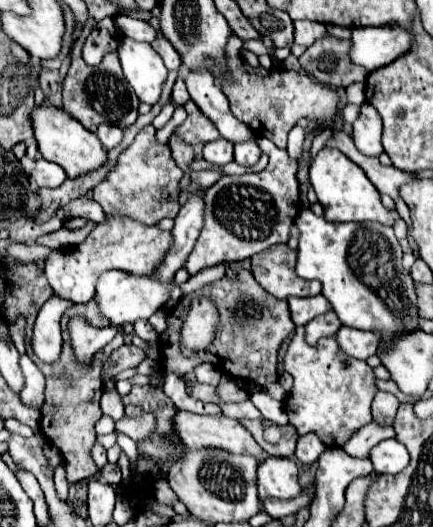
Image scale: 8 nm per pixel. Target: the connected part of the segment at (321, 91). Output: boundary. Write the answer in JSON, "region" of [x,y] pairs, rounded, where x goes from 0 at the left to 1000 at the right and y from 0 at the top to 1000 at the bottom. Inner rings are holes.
{"region":[[[533,66],[524,82],[524,116],[538,142],[538,154],[515,154],[515,173],[533,195],[538,218],[580,241],[594,260],[626,264],[640,279],[663,279],[663,252],[672,241],[686,237],[691,226],[714,222],[727,230],[746,230],[760,237],[778,214],[783,184],[769,169],[718,154],[709,139],[695,135],[644,135],[644,131],[612,131],[612,127],[580,127],[570,116],[557,112],[557,74]]]}

